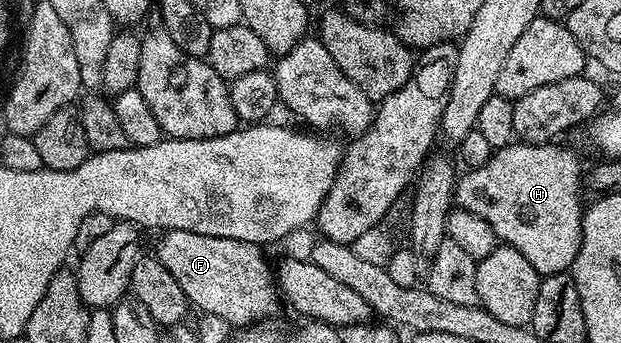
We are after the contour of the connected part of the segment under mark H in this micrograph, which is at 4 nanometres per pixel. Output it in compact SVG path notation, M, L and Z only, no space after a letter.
M513 141L497 148L483 165L463 172L456 183L455 206L475 213L489 222L499 242L518 249L541 277L567 272L581 248L582 178L584 167L577 155L561 144L535 144Z

